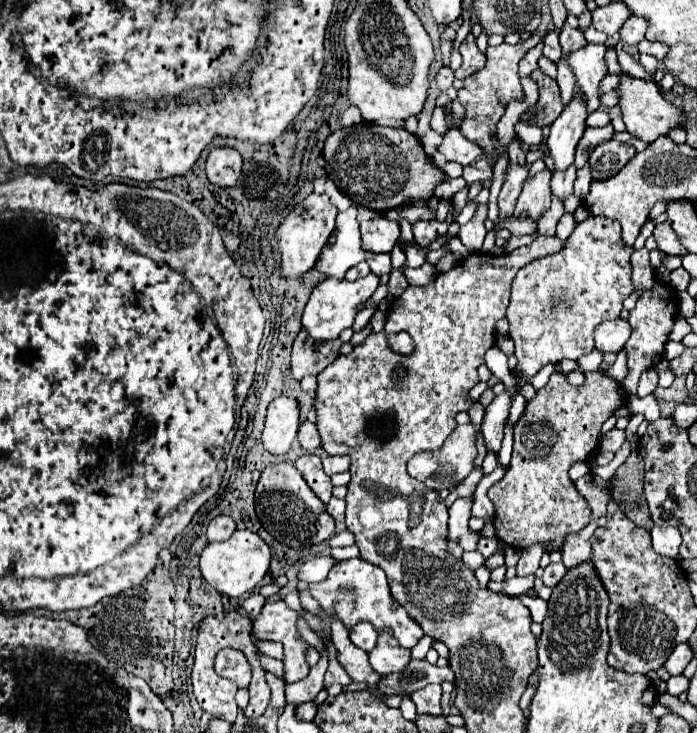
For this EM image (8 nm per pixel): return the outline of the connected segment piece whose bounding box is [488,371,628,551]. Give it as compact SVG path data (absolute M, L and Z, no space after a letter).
M600 371L584 373L584 385L574 387L564 373L554 373L548 385L526 403L526 411L514 427L514 453L506 475L488 491L496 507L496 537L516 549L548 543L560 549L568 533L580 531L590 509L568 477L572 461L588 461L598 449L602 423L626 403L622 385Z

